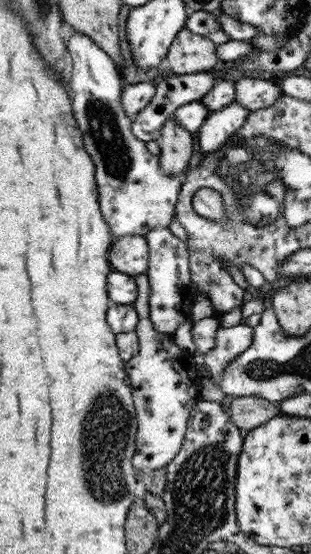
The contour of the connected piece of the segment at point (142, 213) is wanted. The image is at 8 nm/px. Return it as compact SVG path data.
M72 31L67 48L73 61L69 81L72 106L79 130L84 135L84 144L96 163L94 176L98 203L109 230L117 236L144 236L154 228L168 228L176 214L183 174L164 175L159 156L151 152L147 142L134 137L131 130L133 117L123 107L124 84L112 56L80 31Z

